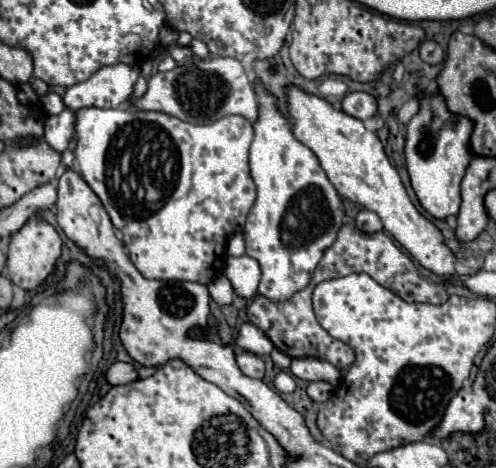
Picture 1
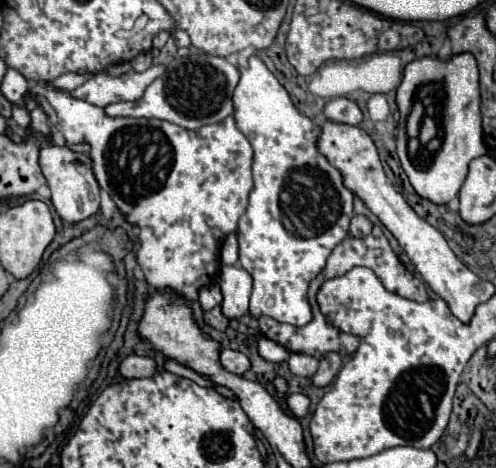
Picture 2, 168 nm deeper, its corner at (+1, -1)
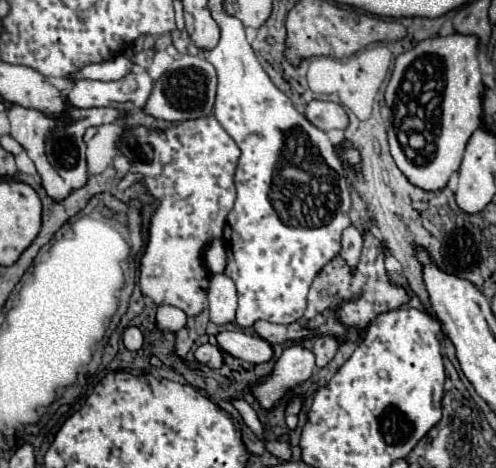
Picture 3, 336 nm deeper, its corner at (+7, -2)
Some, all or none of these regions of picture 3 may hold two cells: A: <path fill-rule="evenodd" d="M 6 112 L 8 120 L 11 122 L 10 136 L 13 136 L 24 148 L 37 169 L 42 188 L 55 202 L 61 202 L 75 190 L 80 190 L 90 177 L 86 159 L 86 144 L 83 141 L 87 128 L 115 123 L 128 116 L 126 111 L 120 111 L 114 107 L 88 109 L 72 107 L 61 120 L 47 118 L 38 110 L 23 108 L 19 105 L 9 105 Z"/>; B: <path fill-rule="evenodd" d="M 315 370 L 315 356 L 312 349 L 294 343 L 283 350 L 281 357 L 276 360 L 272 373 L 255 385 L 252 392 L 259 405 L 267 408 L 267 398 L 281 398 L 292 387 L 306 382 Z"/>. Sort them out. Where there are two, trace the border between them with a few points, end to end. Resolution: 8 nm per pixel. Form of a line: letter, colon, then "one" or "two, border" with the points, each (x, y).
A: one
B: one

